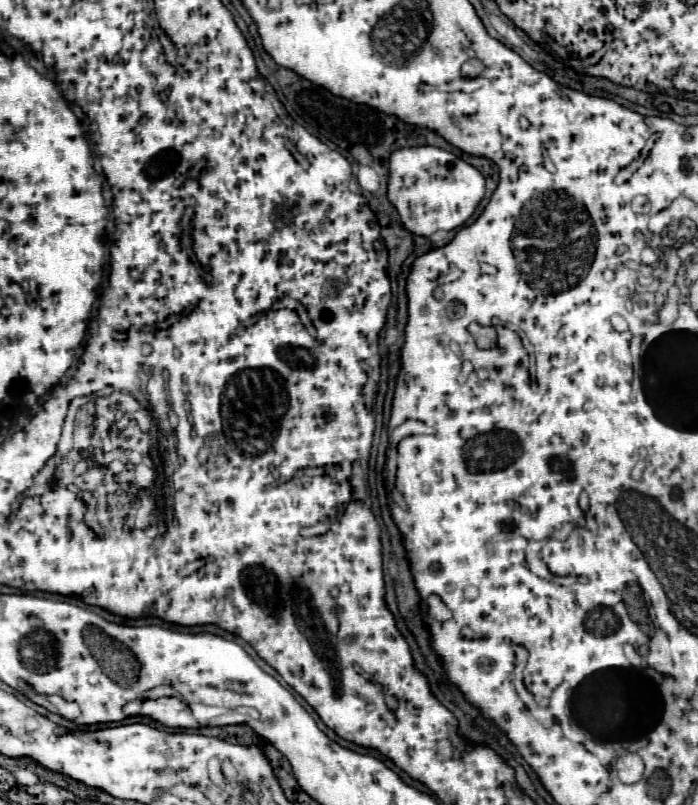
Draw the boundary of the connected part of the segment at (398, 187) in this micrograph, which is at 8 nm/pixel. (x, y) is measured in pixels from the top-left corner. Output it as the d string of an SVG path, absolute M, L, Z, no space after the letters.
M408 147L390 155L388 201L396 207L404 227L422 237L464 225L484 197L484 177L468 163L440 147Z

